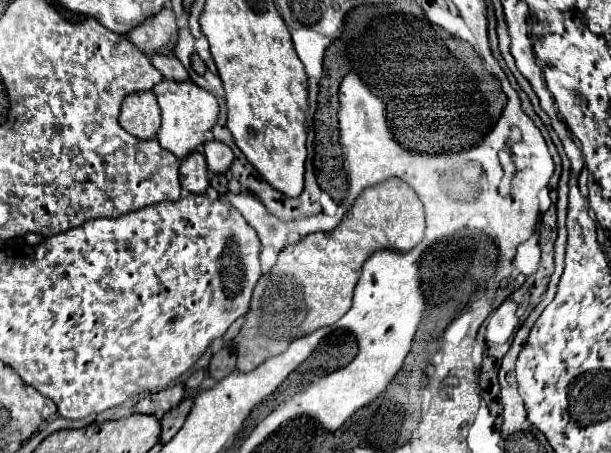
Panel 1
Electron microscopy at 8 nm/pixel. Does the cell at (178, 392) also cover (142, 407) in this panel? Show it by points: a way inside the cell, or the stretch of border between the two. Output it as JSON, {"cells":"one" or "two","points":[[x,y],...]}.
{"cells":"one","points":[[158,402]]}

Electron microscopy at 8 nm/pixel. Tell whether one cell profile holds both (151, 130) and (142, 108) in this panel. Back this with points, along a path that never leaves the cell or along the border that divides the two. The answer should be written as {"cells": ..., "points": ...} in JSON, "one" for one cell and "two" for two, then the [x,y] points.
{"cells":"one","points":[[148,119]]}

